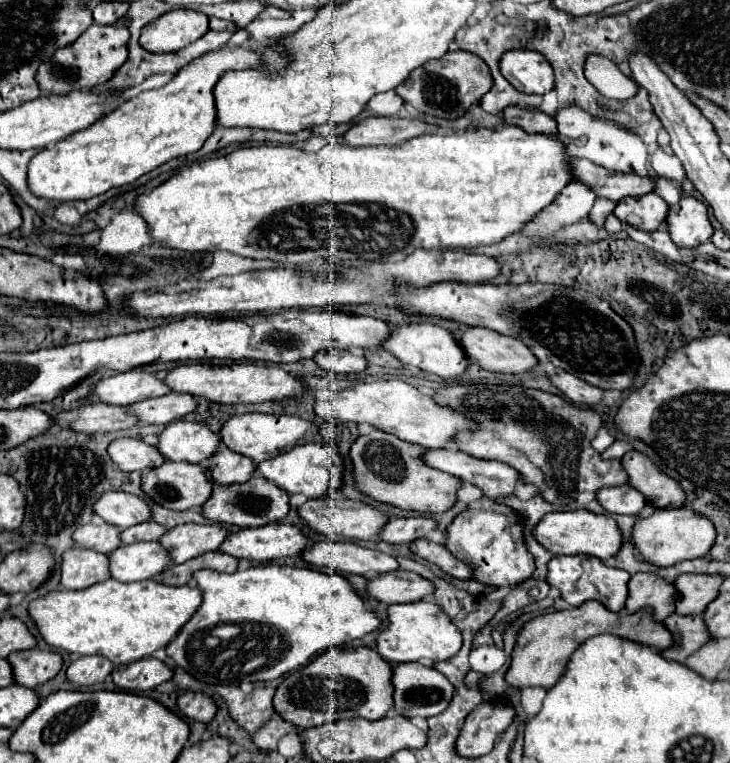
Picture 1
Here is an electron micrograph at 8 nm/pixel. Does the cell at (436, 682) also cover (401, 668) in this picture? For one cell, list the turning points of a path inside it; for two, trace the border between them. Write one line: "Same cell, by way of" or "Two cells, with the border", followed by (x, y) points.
Same cell, by way of (419, 672)

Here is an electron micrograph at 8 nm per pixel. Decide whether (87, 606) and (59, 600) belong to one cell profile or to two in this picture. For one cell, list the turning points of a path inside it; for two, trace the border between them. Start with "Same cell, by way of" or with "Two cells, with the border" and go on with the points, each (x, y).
Same cell, by way of (67, 598)

